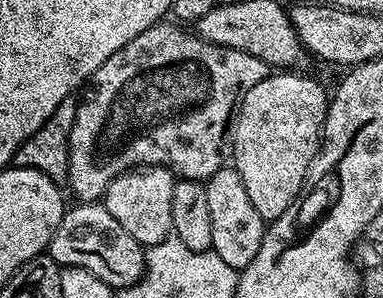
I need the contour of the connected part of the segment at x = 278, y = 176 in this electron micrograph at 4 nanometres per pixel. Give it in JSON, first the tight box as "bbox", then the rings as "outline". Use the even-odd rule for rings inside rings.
{"bbox":[232,71,328,223],"outline":[[[274,71],[265,77],[260,83],[256,83],[256,87],[252,87],[242,96],[241,102],[236,110],[236,116],[232,122],[232,165],[233,168],[240,171],[240,179],[244,179],[244,187],[248,191],[248,199],[252,199],[252,207],[256,207],[256,211],[260,211],[262,220],[269,223],[276,220],[280,215],[284,215],[284,211],[288,211],[288,207],[292,207],[292,203],[296,199],[296,195],[300,195],[300,191],[306,182],[306,176],[310,170],[310,164],[317,157],[319,148],[322,143],[322,134],[326,128],[326,111],[328,108],[328,89],[321,85],[318,81],[306,81],[306,77],[302,73],[294,73],[298,71]]]}

